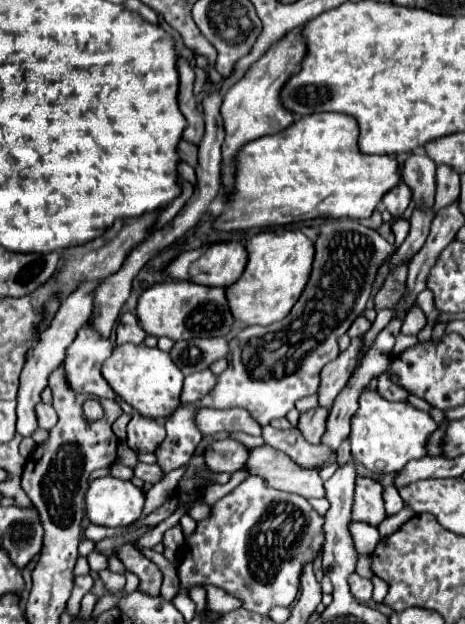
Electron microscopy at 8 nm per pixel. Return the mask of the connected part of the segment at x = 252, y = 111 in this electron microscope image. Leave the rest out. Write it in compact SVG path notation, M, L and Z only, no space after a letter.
M298 27L292 33L288 33L280 43L276 43L268 51L268 55L264 55L260 61L256 61L248 69L248 73L226 93L226 97L222 101L222 107L220 107L222 127L224 127L224 133L226 133L224 143L222 143L224 193L228 191L228 183L232 183L230 163L234 161L236 151L252 139L258 139L262 135L278 133L278 131L286 129L288 125L292 125L292 121L294 121L292 113L286 111L280 103L280 89L288 81L290 75L300 71L300 63L304 59L304 53L306 53L306 43L304 43L304 37L300 37L300 27Z

